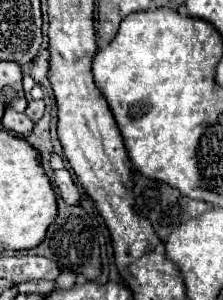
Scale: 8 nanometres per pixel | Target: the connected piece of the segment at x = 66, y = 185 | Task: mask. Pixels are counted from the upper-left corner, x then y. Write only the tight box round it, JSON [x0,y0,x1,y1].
[54,169,80,205]

